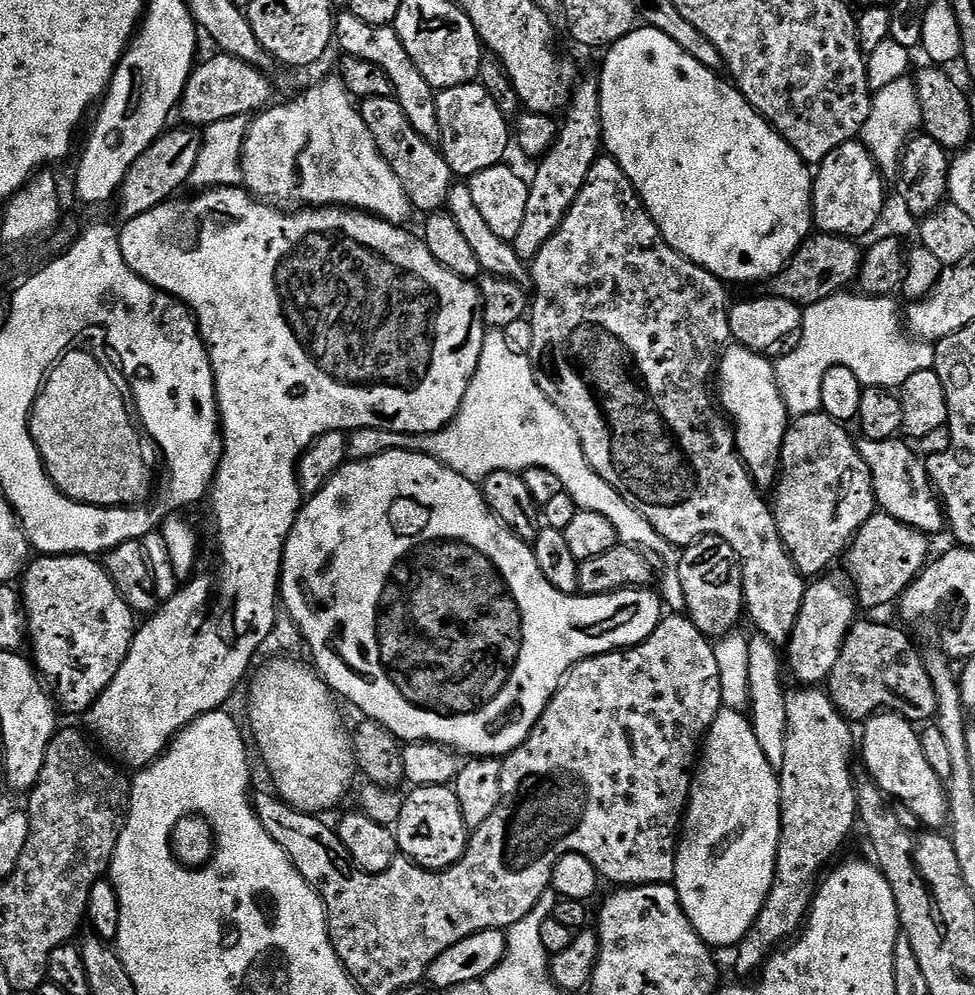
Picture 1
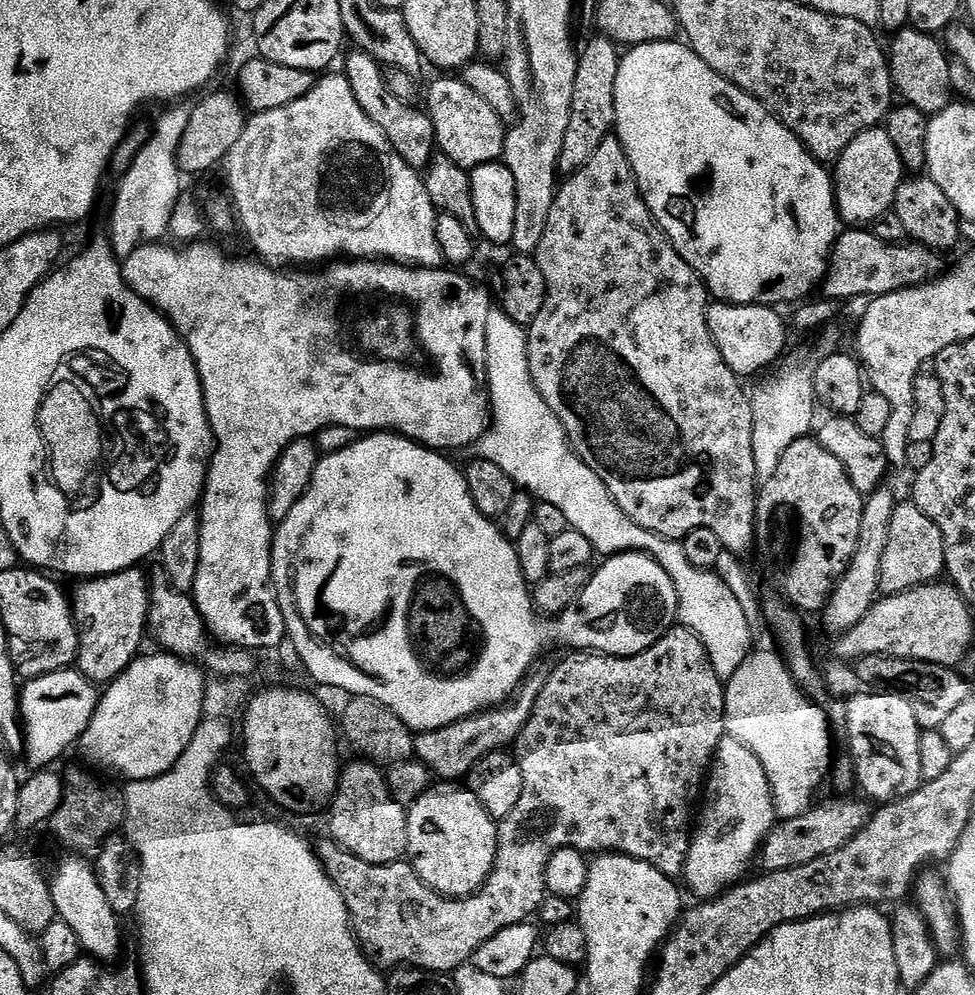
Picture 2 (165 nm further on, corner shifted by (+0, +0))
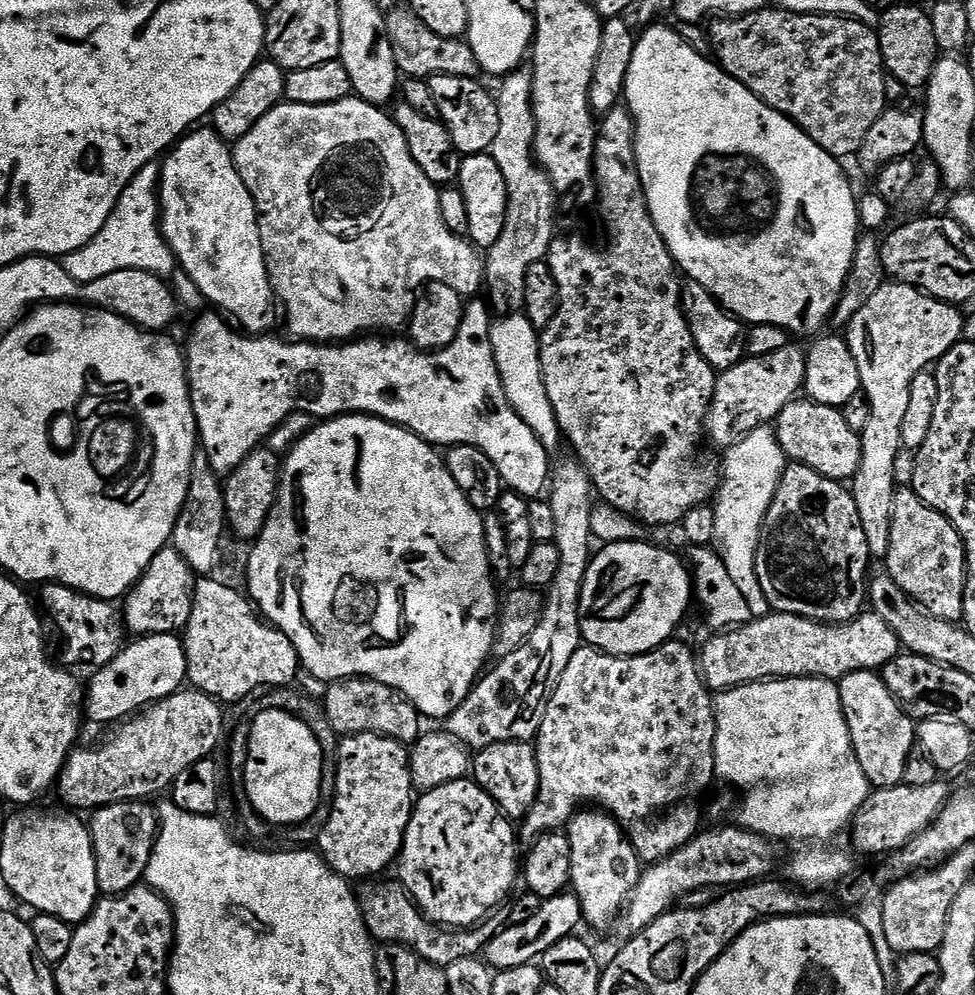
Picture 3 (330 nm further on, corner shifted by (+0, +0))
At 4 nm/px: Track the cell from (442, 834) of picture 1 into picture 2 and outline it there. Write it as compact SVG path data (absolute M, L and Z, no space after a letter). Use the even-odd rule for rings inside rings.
M440 782L423 792L407 809L407 859L421 882L442 896L473 896L484 886L496 861L497 821L474 798L467 786L456 782Z

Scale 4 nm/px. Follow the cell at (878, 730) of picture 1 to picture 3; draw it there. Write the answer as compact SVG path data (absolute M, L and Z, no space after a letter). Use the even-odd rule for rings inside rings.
M875 671L852 672L838 681L842 710L850 730L852 749L858 758L858 766L862 766L862 774L866 774L869 785L873 789L893 788L904 783L906 774L906 758L910 758L910 750L917 747L917 725L895 700L890 690L884 685L883 675Z

